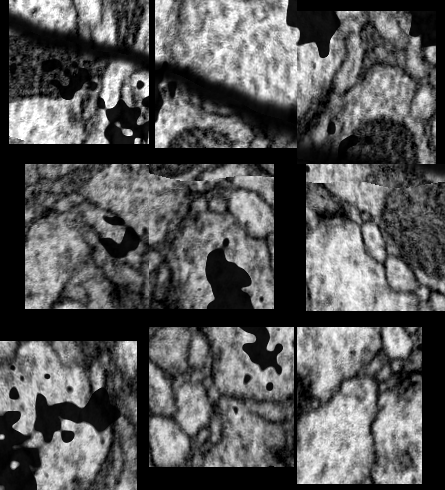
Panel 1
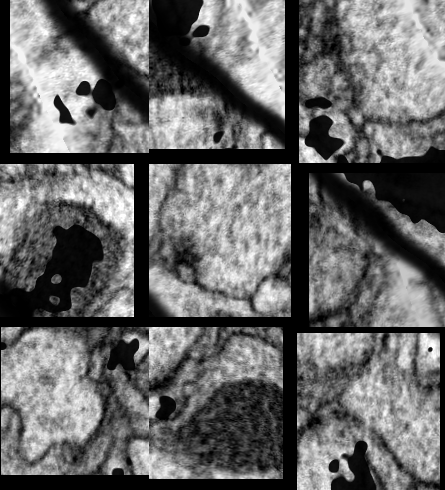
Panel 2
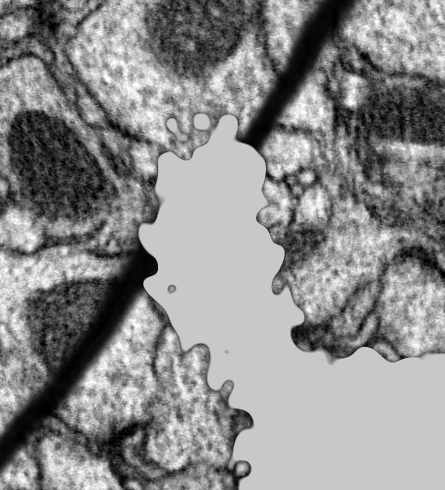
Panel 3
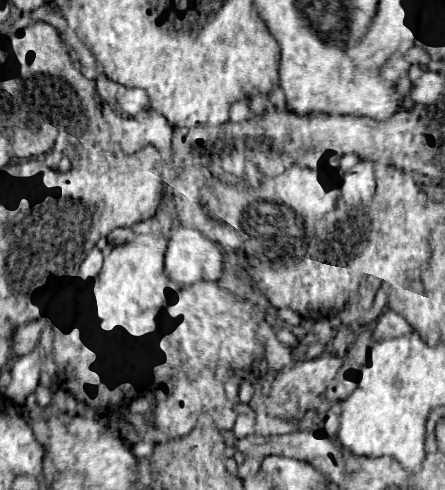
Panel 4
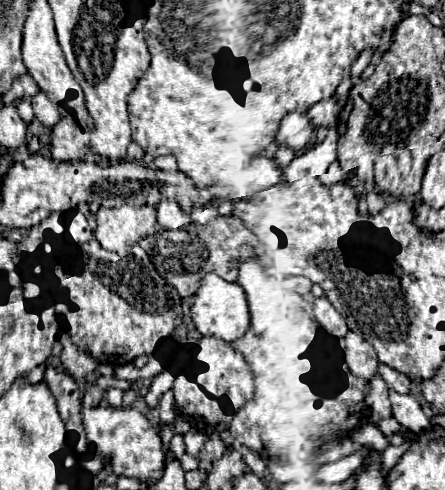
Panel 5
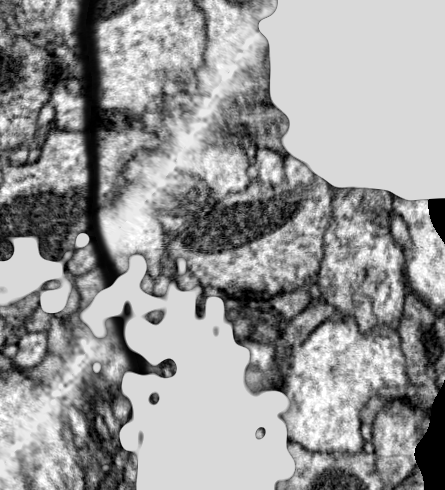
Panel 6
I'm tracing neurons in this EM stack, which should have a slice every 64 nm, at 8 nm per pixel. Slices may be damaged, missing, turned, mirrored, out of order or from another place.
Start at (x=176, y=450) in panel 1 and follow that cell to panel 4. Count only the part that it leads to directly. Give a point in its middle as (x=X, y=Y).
(x=293, y=479)

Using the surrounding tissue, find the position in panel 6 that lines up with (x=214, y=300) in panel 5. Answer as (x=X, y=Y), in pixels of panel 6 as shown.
(x=141, y=239)

